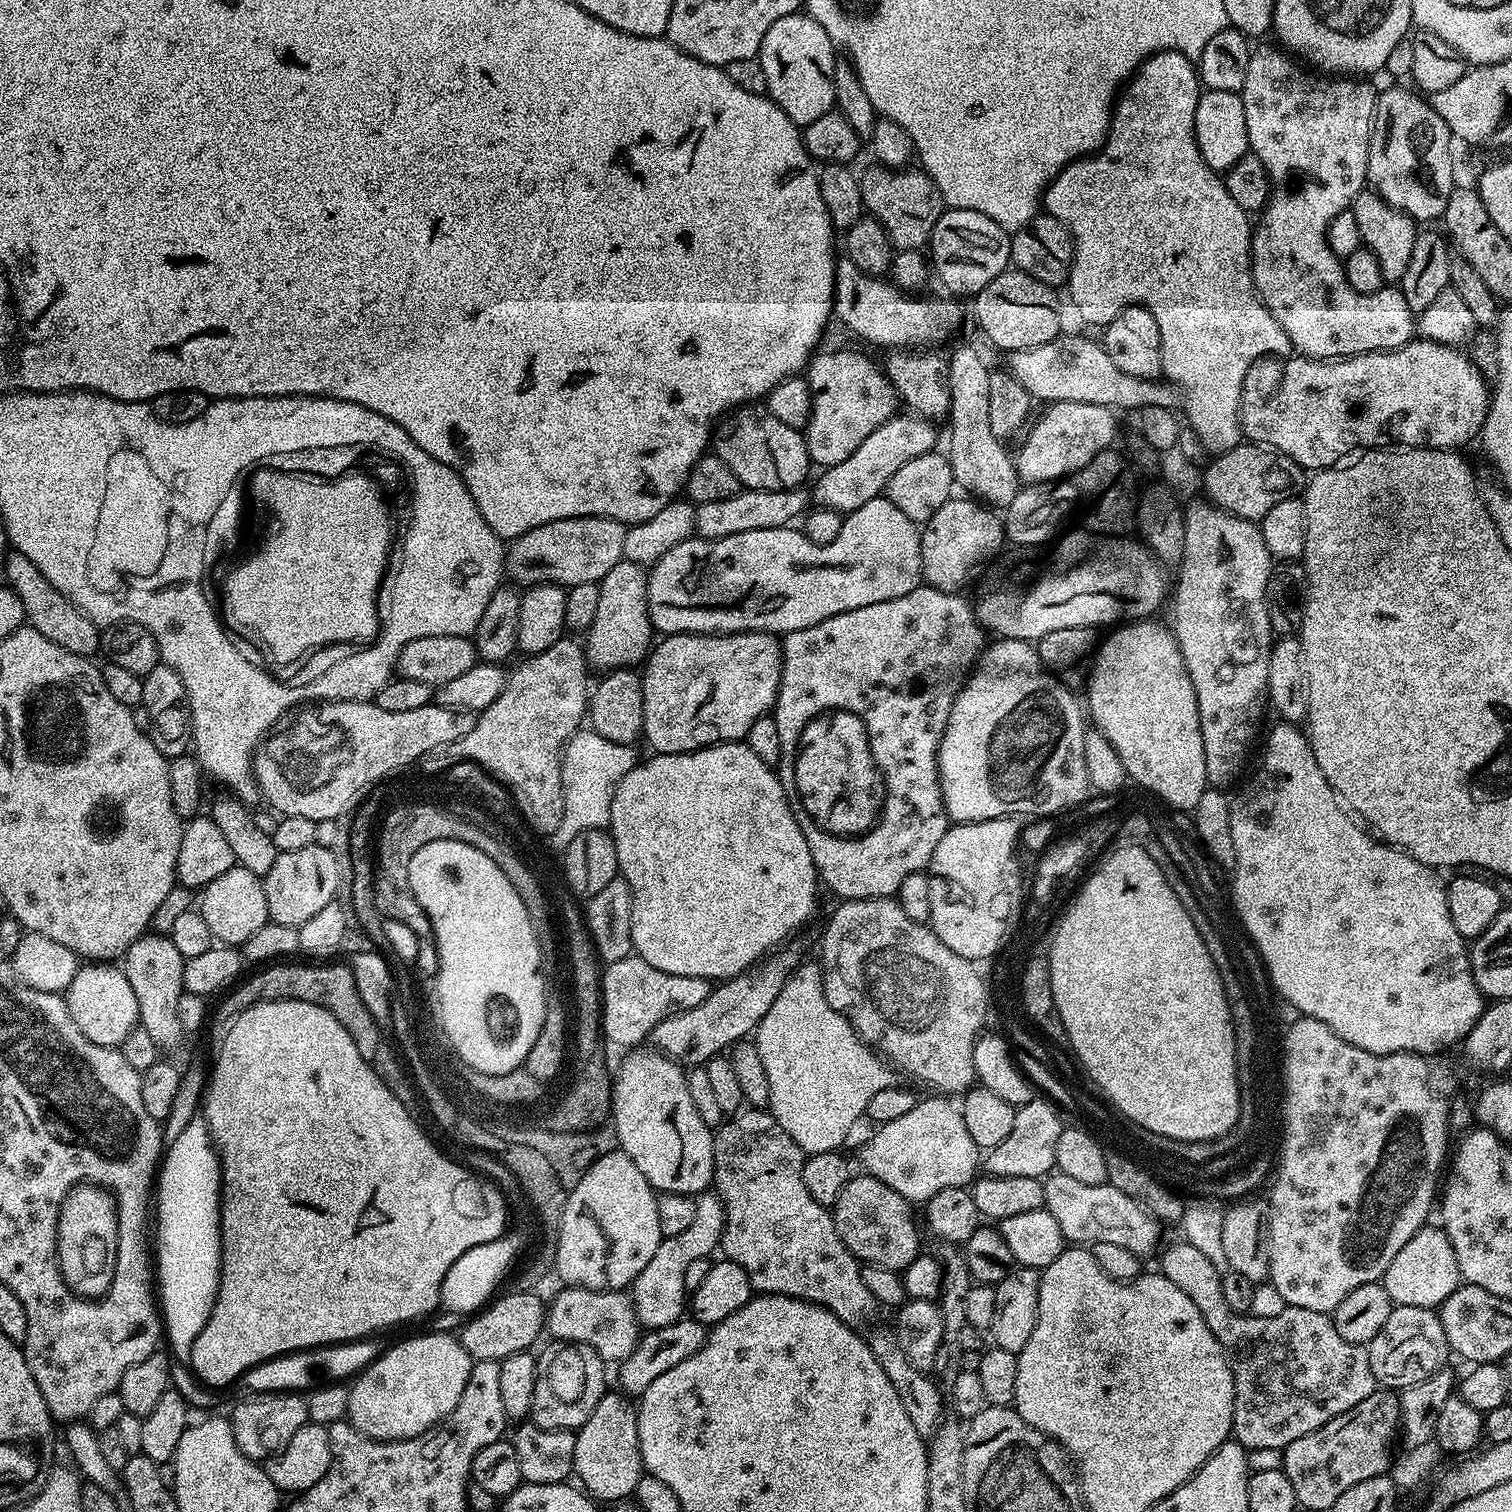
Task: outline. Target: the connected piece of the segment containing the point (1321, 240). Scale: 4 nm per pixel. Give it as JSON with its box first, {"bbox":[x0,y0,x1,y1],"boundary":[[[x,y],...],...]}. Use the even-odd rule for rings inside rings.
{"bbox":[1240,47,1416,360],"boundary":[[[1257,47],[1253,51],[1250,62],[1246,66],[1244,90],[1240,93],[1242,102],[1246,106],[1248,147],[1251,155],[1257,156],[1268,172],[1270,185],[1268,203],[1264,205],[1258,216],[1260,225],[1257,223],[1252,233],[1252,281],[1256,287],[1256,293],[1260,296],[1261,302],[1268,307],[1270,314],[1274,314],[1274,318],[1282,326],[1282,330],[1286,330],[1293,349],[1299,355],[1310,356],[1313,360],[1334,360],[1345,356],[1366,354],[1367,352],[1388,352],[1391,348],[1401,348],[1403,344],[1413,339],[1416,331],[1416,316],[1410,310],[1404,295],[1400,293],[1399,287],[1385,286],[1379,288],[1374,294],[1358,294],[1352,289],[1350,282],[1346,282],[1341,257],[1336,256],[1334,250],[1330,250],[1326,239],[1332,219],[1338,214],[1349,211],[1357,194],[1365,191],[1368,178],[1368,151],[1370,150],[1370,138],[1372,137],[1372,119],[1376,116],[1377,89],[1372,89],[1364,81],[1367,79],[1364,78],[1333,78],[1328,74],[1317,74],[1315,71],[1297,63],[1287,51],[1281,50],[1279,47],[1276,48],[1259,49]]]}

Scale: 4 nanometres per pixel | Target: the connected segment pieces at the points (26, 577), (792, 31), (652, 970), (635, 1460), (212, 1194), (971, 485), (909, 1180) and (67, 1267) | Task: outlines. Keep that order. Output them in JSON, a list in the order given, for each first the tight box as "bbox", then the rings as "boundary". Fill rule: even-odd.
[{"bbox":[4,550,101,658],"boundary":[[[12,550],[7,553],[4,560],[4,576],[7,587],[18,594],[18,599],[22,602],[22,610],[27,627],[38,630],[38,634],[43,634],[49,642],[54,642],[62,646],[62,650],[70,650],[70,654],[78,654],[89,658],[95,657],[100,652],[101,629],[90,619],[70,598],[66,598],[54,586],[50,586],[50,581],[46,579],[46,574],[26,558],[26,554]]]},{"bbox":[758,11,838,125],"boundary":[[[799,11],[790,13],[786,18],[778,18],[778,22],[774,22],[770,30],[766,30],[766,38],[762,38],[758,59],[762,66],[762,74],[766,74],[767,95],[796,125],[809,124],[814,122],[814,118],[822,118],[822,114],[833,111],[836,103],[834,70],[838,52],[830,34],[826,34],[826,30],[818,26],[814,17]]]},{"bbox":[600,954,712,1050],"boundary":[[[635,954],[608,964],[600,981],[603,1039],[623,1050],[635,1049],[643,1045],[640,1043],[656,1029],[658,1022],[702,1006],[712,989],[709,981],[686,974],[666,974]]]},{"bbox":[572,1391,645,1501],"boundary":[[[605,1391],[598,1406],[594,1406],[594,1414],[590,1414],[590,1418],[586,1418],[584,1425],[576,1432],[572,1471],[583,1491],[597,1501],[627,1501],[635,1493],[640,1477],[645,1475],[638,1446],[636,1409],[637,1405],[623,1392]]]},{"bbox":[154,1115,220,1362],"boundary":[[[203,1115],[196,1117],[177,1134],[172,1140],[172,1145],[167,1145],[162,1156],[162,1163],[158,1169],[158,1187],[154,1192],[154,1268],[158,1273],[158,1304],[162,1309],[162,1328],[166,1333],[166,1344],[172,1347],[171,1355],[184,1362],[191,1361],[194,1338],[206,1326],[206,1322],[212,1313],[212,1303],[216,1301],[216,1288],[220,1284],[220,1158],[212,1142],[212,1135],[208,1132],[208,1121]]]},{"bbox":[946,329,1020,510],"boundary":[[[980,329],[974,334],[948,360],[948,419],[951,434],[950,448],[947,448],[946,454],[951,462],[955,487],[1002,510],[1017,496],[1020,479],[1011,453],[1004,450],[1003,441],[992,432],[989,421],[990,380],[995,367],[993,364],[1000,351],[991,341],[990,334]]]},{"bbox":[860,1095,982,1202],"boundary":[[[932,1095],[936,1096],[929,1100],[917,1099],[914,1110],[902,1114],[902,1118],[879,1125],[860,1152],[863,1171],[869,1176],[877,1176],[909,1202],[927,1202],[943,1188],[971,1185],[982,1164],[982,1149],[966,1131],[959,1107],[943,1095]]]},{"bbox":[56,1183,120,1298],"boundary":[[[83,1183],[68,1191],[60,1207],[56,1235],[56,1261],[70,1291],[85,1298],[106,1295],[116,1269],[116,1246],[120,1243],[120,1217],[107,1188]]]}]

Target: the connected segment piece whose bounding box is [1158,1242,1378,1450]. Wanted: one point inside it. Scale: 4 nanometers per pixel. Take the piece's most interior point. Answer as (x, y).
(1292, 1373)

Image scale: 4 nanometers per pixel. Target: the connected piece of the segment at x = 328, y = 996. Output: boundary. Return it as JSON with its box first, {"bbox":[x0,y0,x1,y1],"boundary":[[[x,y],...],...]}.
{"bbox":[216,962,382,1062],"boundary":[[[272,962],[261,970],[257,976],[249,978],[245,984],[237,983],[231,989],[233,991],[220,1004],[216,1016],[223,1022],[235,1020],[239,1012],[244,1012],[250,1006],[260,1004],[264,1000],[297,1000],[298,1002],[310,1002],[314,1006],[322,1006],[326,1012],[334,1014],[340,1025],[354,1038],[354,1046],[358,1046],[358,1054],[362,1058],[372,1062],[375,1052],[382,1045],[381,1025],[376,1024],[374,1017],[362,1002],[355,986],[354,974],[347,963],[332,964],[336,962],[304,962],[308,964],[288,964],[292,962]]]}

